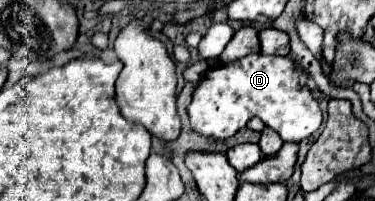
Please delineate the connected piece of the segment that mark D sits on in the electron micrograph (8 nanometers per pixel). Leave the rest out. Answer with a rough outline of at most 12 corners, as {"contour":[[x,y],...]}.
{"contour":[[249,55],[205,73],[191,129],[229,139],[259,117],[283,141],[321,109],[289,57]]}

